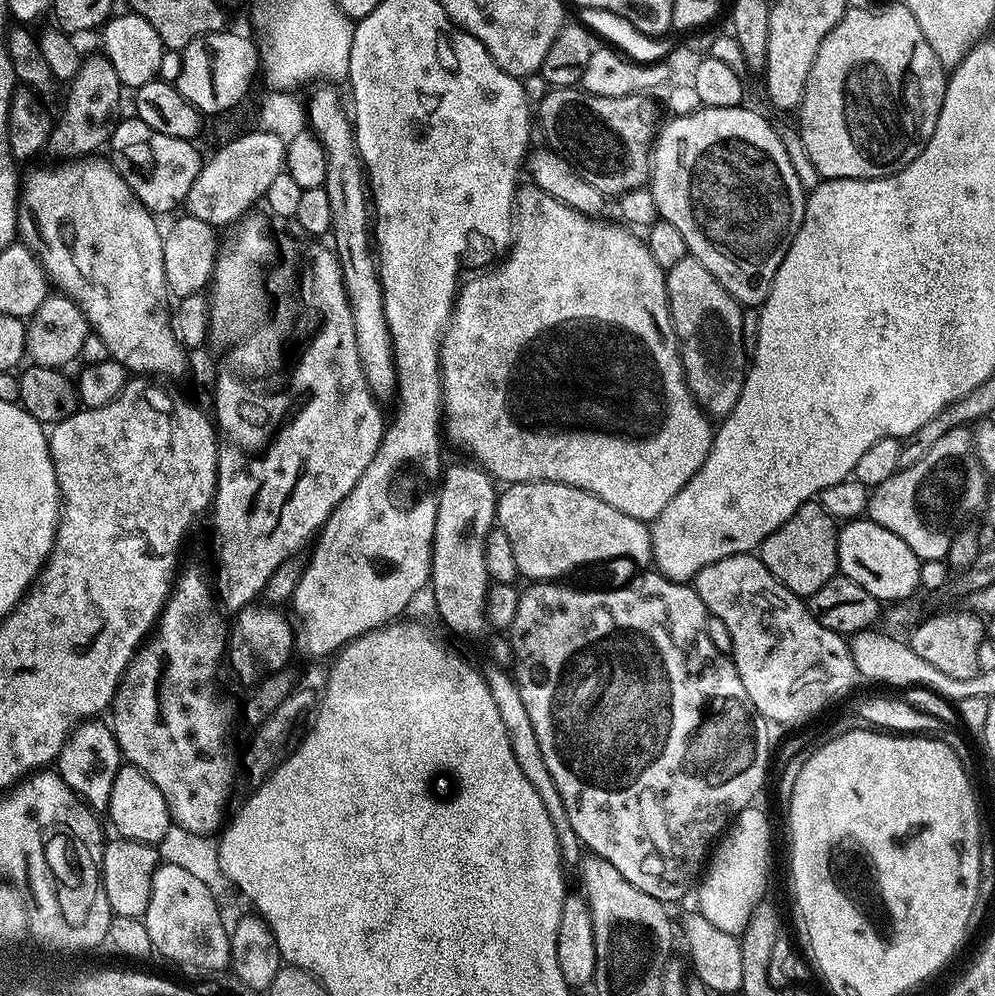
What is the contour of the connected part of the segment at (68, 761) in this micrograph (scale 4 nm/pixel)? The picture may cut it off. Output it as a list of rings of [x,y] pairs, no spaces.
[[[85,718],[81,720],[64,737],[60,754],[54,761],[55,771],[94,810],[107,809],[110,802],[110,786],[114,786],[114,778],[118,774],[122,757],[116,735],[111,727],[104,724],[100,718]]]

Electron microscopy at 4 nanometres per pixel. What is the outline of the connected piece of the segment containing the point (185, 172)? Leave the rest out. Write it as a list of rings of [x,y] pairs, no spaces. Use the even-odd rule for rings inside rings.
[[[135,118],[121,119],[118,124],[112,132],[112,152],[120,156],[118,164],[125,182],[153,214],[174,211],[191,197],[194,182],[200,176],[202,159],[197,145],[191,140],[170,138],[170,134],[158,134],[158,130],[150,130],[146,122]]]

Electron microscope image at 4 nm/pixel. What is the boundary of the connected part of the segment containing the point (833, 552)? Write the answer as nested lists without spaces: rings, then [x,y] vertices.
[[[818,502],[804,504],[782,527],[764,539],[758,549],[758,555],[766,570],[770,570],[770,574],[774,574],[774,578],[778,578],[778,582],[782,582],[786,590],[801,598],[811,598],[815,592],[822,590],[822,586],[826,586],[826,582],[830,582],[832,577],[837,575],[840,563],[837,521],[833,520],[830,514],[826,514],[826,510],[822,510]]]

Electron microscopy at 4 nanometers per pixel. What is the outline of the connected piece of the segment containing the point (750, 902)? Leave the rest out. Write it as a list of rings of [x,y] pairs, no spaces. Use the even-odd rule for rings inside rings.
[[[749,806],[736,813],[726,831],[719,837],[718,843],[711,849],[706,867],[698,880],[695,907],[718,930],[731,934],[743,933],[750,922],[752,913],[761,907],[760,899],[768,888],[768,863],[772,860],[772,828],[768,825],[768,816],[757,806]]]

